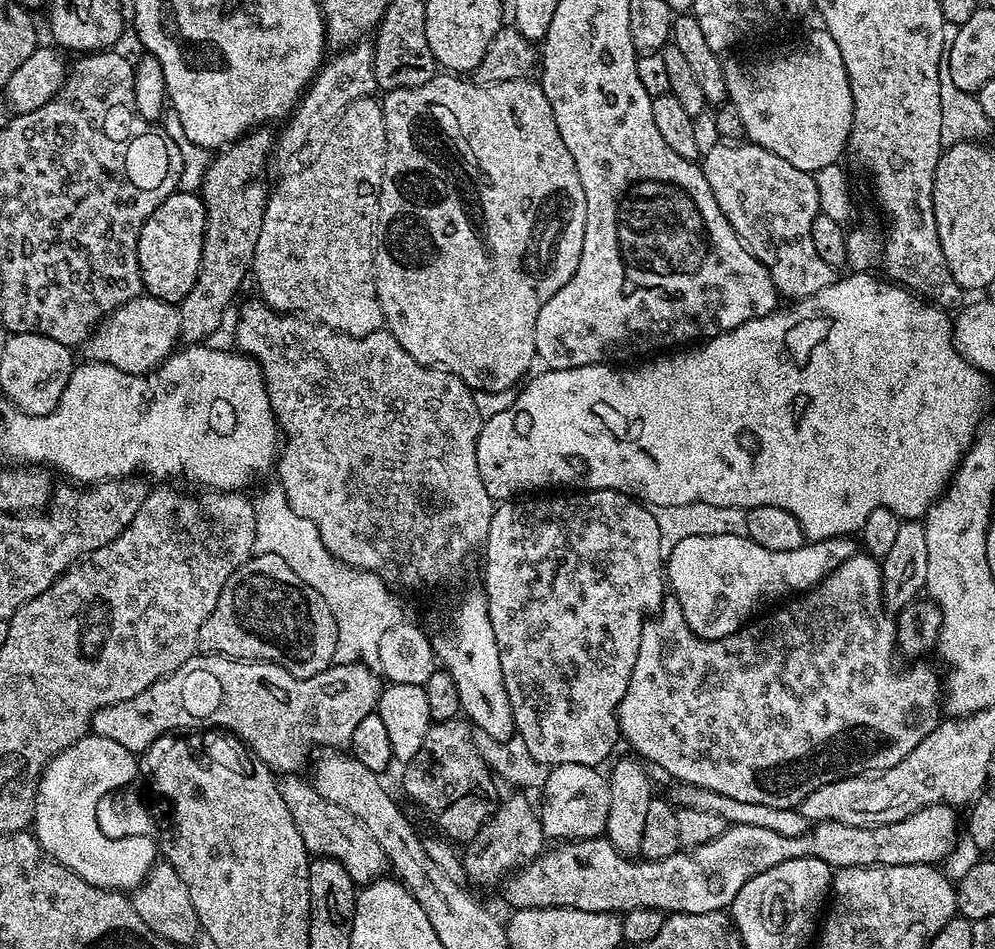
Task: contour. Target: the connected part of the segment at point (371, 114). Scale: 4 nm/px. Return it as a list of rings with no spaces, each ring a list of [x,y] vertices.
[[[367,96],[346,106],[328,134],[320,153],[305,168],[271,189],[250,272],[254,280],[256,276],[259,299],[276,311],[307,316],[347,336],[365,336],[382,328],[376,293],[376,242],[388,139],[381,101]]]

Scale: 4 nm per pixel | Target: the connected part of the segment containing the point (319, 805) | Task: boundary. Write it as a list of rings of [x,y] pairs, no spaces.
[[[296,774],[281,775],[278,787],[282,802],[286,802],[286,810],[290,810],[290,818],[294,818],[294,826],[298,826],[298,834],[302,834],[306,850],[313,857],[329,856],[331,860],[342,862],[342,866],[346,866],[346,874],[350,874],[357,886],[371,884],[378,876],[376,867],[388,864],[386,854],[374,834],[370,834],[370,830],[366,830],[366,826],[362,826],[354,814],[324,800],[307,779],[299,780],[300,778]]]

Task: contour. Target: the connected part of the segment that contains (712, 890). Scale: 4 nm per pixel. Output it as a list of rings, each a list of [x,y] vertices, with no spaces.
[[[735,824],[727,827],[717,839],[703,841],[689,850],[677,850],[675,854],[658,860],[624,858],[625,855],[616,849],[606,836],[568,840],[555,846],[558,847],[547,849],[525,863],[507,881],[509,882],[508,900],[512,903],[513,909],[574,908],[582,911],[615,913],[636,907],[649,907],[670,914],[695,910],[722,910],[732,904],[738,890],[758,873],[772,869],[774,865],[784,861],[816,856],[816,833],[809,829],[800,837],[788,838],[774,830]]]

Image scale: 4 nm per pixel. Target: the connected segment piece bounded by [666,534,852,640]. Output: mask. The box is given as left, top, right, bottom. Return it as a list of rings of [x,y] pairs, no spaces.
[[[718,534],[717,536],[683,536],[679,537],[680,541],[680,557],[677,560],[669,559],[666,564],[666,584],[670,589],[671,595],[676,596],[678,598],[678,602],[681,603],[681,614],[685,616],[685,620],[688,623],[689,629],[696,636],[700,636],[704,640],[720,640],[726,635],[732,635],[736,631],[742,629],[749,623],[750,617],[752,615],[751,612],[755,610],[756,603],[759,602],[760,599],[763,598],[764,595],[767,594],[768,591],[771,590],[772,587],[775,586],[776,583],[781,580],[782,583],[785,584],[788,588],[796,588],[801,584],[802,587],[808,588],[811,584],[819,585],[821,581],[825,579],[832,571],[832,559],[840,560],[843,556],[848,556],[852,552],[852,548],[845,542],[843,539],[836,538],[828,543],[807,543],[805,546],[800,547],[798,550],[790,550],[789,552],[771,552],[768,548],[763,548],[762,546],[758,546],[753,542],[753,540],[749,540],[747,536],[735,536],[734,534]]]

